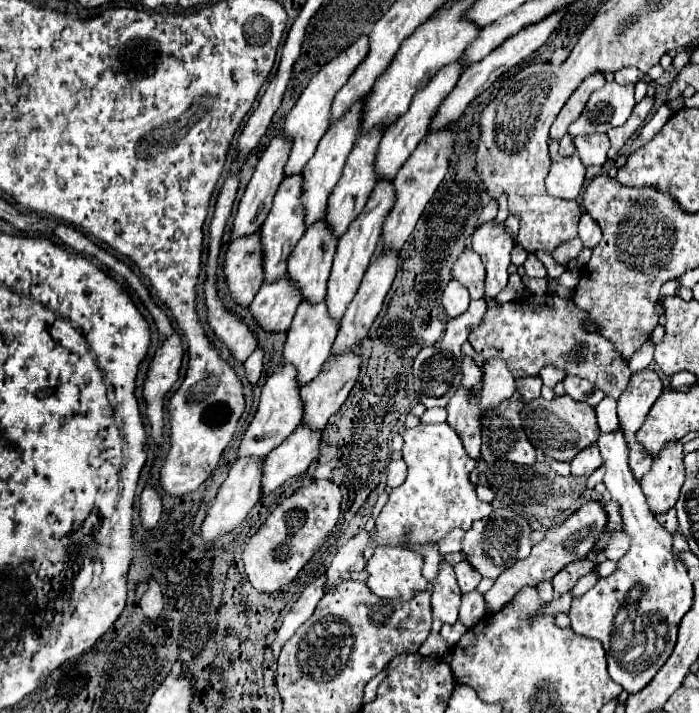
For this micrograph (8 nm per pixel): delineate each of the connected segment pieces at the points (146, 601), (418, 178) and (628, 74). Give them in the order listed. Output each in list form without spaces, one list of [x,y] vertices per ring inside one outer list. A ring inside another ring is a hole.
[[[154,577],[148,579],[148,591],[142,595],[140,599],[140,607],[144,611],[144,615],[148,619],[158,619],[160,613],[162,613],[162,607],[164,607],[164,599],[162,599],[162,589],[158,585],[158,581]]]
[[[450,129],[432,133],[422,139],[422,143],[416,147],[416,151],[408,157],[404,167],[398,171],[394,179],[394,191],[396,191],[396,201],[390,209],[390,215],[384,219],[382,227],[382,247],[384,251],[400,251],[406,239],[412,235],[416,221],[420,219],[426,203],[432,199],[434,191],[442,183],[446,171],[448,171],[448,161],[454,149],[454,135]]]
[[[624,67],[624,69],[620,69],[620,71],[614,73],[616,83],[636,83],[636,81],[640,81],[642,77],[644,77],[644,73],[638,71],[636,67]]]

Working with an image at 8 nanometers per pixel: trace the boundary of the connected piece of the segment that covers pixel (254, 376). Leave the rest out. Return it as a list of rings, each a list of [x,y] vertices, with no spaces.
[[[256,349],[256,351],[246,359],[246,363],[244,363],[246,381],[250,383],[252,389],[256,387],[256,383],[258,383],[258,379],[260,379],[260,371],[262,371],[262,357],[264,357],[262,349]]]

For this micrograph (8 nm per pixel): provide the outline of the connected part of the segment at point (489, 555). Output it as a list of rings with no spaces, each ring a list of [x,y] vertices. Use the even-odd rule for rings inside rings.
[[[494,513],[488,521],[480,519],[472,525],[470,531],[466,531],[462,539],[462,551],[466,553],[466,559],[480,571],[482,577],[488,579],[498,579],[498,575],[512,567],[518,559],[524,559],[530,555],[532,541],[530,541],[530,525],[522,517],[512,517],[512,519],[502,519],[500,513]]]

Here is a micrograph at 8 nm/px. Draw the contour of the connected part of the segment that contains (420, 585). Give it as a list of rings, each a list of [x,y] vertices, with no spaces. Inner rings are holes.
[[[376,547],[374,555],[366,563],[366,571],[368,571],[366,585],[376,595],[386,599],[408,601],[414,597],[414,593],[428,587],[428,581],[422,577],[422,555],[406,547]]]

